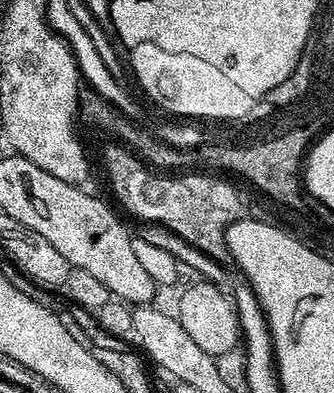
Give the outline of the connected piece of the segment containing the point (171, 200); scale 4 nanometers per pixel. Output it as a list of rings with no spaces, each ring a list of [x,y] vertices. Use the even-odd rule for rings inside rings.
[[[123,145],[108,146],[104,150],[104,166],[108,169],[108,178],[112,181],[112,190],[116,198],[132,214],[140,218],[149,218],[152,222],[161,222],[168,230],[173,230],[184,242],[189,242],[196,250],[201,250],[208,258],[213,258],[220,266],[233,265],[232,253],[228,247],[228,229],[238,220],[218,220],[218,214],[210,212],[210,198],[196,198],[196,172],[184,172],[179,175],[182,184],[190,192],[152,192],[152,188],[136,188],[136,165],[138,158],[131,149]]]

